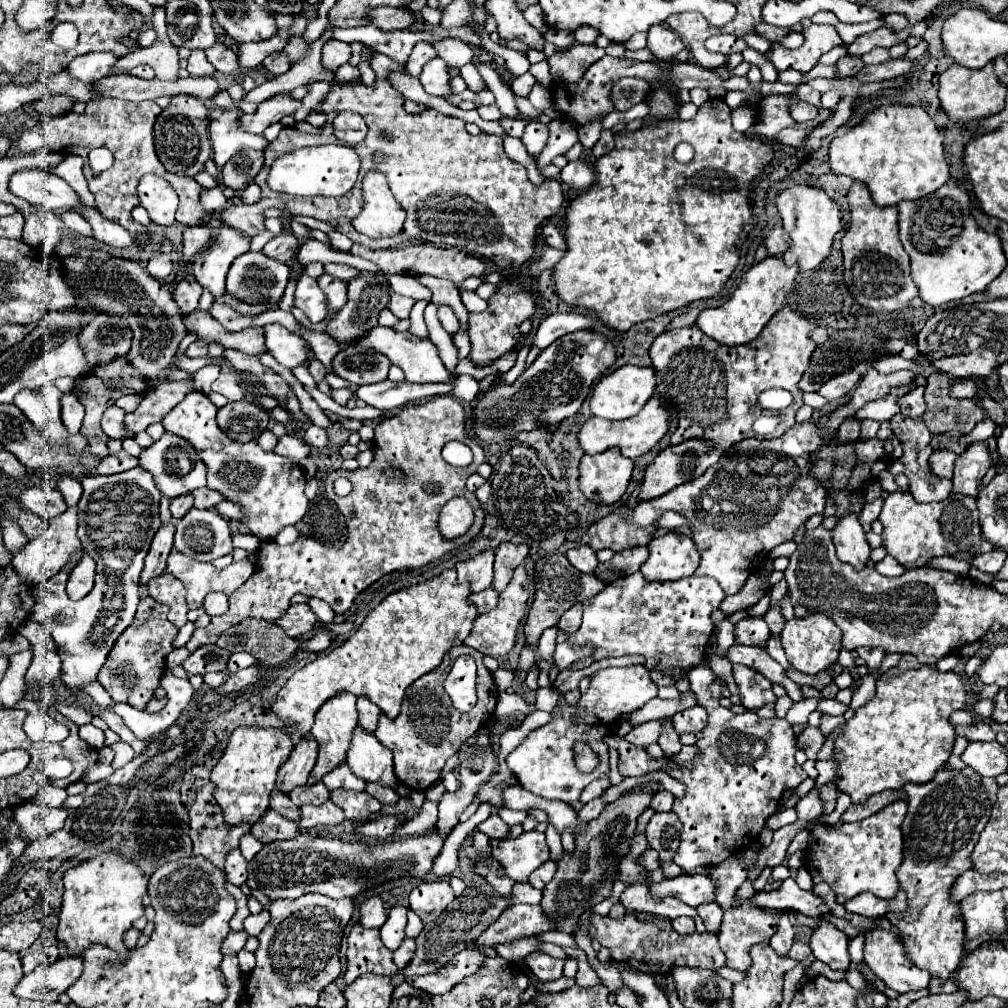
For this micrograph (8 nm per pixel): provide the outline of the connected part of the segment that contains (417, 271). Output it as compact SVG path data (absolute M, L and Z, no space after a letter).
M354 244L350 252L374 262L386 274L408 274L408 276L430 274L430 276L436 276L436 278L446 278L454 284L460 284L462 280L466 280L470 276L484 278L486 270L488 270L488 262L484 258L472 256L472 254L468 254L464 250L458 250L458 248L438 248L438 246L432 246L432 244L416 244L416 246L386 248L386 250L370 250L370 248L364 248L360 244Z

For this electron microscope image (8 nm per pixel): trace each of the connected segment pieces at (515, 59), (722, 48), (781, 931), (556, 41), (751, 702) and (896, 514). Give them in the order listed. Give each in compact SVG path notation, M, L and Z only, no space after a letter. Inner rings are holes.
M482 28L482 42L484 42L484 44L482 44L484 50L490 50L490 52L494 52L496 56L500 56L500 58L506 60L506 70L508 70L512 76L520 76L520 74L528 72L528 68L530 68L528 58L526 58L524 54L520 54L520 52L514 52L514 50L508 50L508 48L500 46L500 44L494 44L494 42L490 40L490 34L486 32L486 28Z
M712 36L706 40L706 48L710 52L722 52L724 56L730 56L730 54L736 54L736 52L742 52L746 48L746 42L742 38L736 38L736 36Z
M784 910L784 912L780 914L778 930L776 930L776 934L770 938L770 946L772 946L778 954L782 954L782 956L788 954L788 950L790 950L790 946L792 946L792 938L794 938L794 926L792 926L790 918L792 918L792 912L790 912L790 910Z
M550 28L550 30L544 34L544 40L546 40L546 42L552 42L554 46L558 46L558 48L562 50L562 48L574 44L574 34L568 32L568 30L552 30L552 28Z
M734 664L732 668L734 668L734 680L740 688L740 700L746 710L758 712L762 706L776 702L772 682L770 682L770 686L760 690L760 682L766 682L766 678L760 672L756 672L748 666L742 666L742 664Z
M898 490L898 492L888 494L888 498L884 500L884 506L882 506L882 512L880 512L878 520L884 524L884 534L882 534L884 548L888 550L890 556L894 556L906 568L920 568L920 566L926 566L926 562L930 558L952 556L956 552L978 554L978 552L974 552L974 544L980 544L982 552L990 552L994 548L990 542L986 542L982 538L980 522L978 522L978 510L976 510L976 498L970 498L970 496L964 496L964 494L954 494L952 492L950 498L946 498L946 500L922 504L922 502L914 502L914 496L910 492Z

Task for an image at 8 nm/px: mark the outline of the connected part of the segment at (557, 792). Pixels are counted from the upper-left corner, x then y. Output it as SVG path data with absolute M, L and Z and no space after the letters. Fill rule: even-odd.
M624 666L624 668L606 668L598 670L592 676L590 688L586 694L582 694L578 706L568 706L562 698L560 704L554 710L554 720L542 728L532 730L522 744L506 758L508 768L518 778L520 786L552 800L564 800L564 802L576 802L580 800L580 794L588 782L600 778L604 772L608 772L608 746L602 742L602 738L608 734L602 726L614 726L618 714L626 714L632 710L642 708L648 700L652 700L658 692L658 686L650 678L648 670L644 666ZM574 742L588 742L590 748L598 754L600 762L596 770L582 772L576 766L576 756L572 750Z

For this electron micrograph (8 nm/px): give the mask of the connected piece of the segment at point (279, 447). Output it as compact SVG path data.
M286 434L286 436L278 438L278 444L276 444L274 452L280 454L280 456L284 456L284 458L290 458L292 462L300 462L306 456L310 456L312 448L308 444L304 444L300 438L294 438L294 436Z

